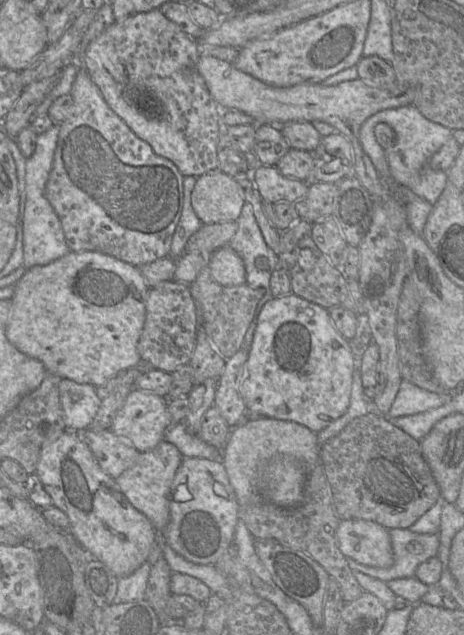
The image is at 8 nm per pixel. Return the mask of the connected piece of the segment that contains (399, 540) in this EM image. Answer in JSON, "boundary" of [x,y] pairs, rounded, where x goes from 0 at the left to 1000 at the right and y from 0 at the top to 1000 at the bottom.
{"boundary":[[[843,833],[838,843],[849,877],[843,893],[797,893],[746,879],[754,896],[832,918],[860,910],[892,910],[907,887],[942,876],[948,860],[944,839],[901,841],[881,833]]]}

